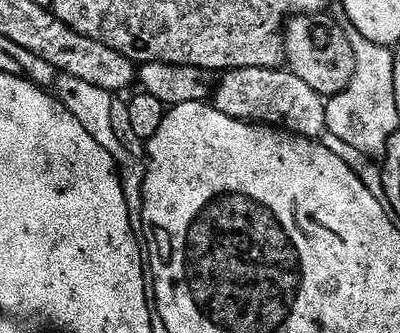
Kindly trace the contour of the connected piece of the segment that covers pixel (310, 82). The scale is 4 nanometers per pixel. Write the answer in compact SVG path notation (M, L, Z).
M294 16L283 33L283 50L287 55L288 71L294 72L311 90L332 98L349 88L355 78L355 50L350 33L337 24L324 24L324 19L312 16Z

